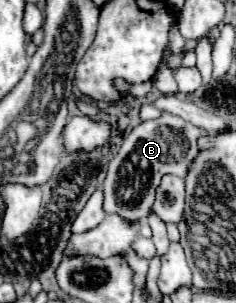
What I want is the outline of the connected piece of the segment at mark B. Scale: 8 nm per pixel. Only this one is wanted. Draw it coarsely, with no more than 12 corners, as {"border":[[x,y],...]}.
{"border":[[162,113],[122,141],[104,211],[152,213],[164,175],[186,177],[204,131]]}

